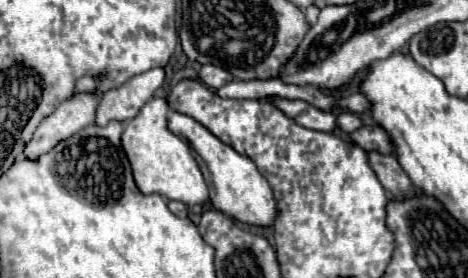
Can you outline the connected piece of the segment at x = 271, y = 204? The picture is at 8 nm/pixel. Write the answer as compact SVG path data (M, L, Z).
M181 112L169 114L169 130L191 144L193 157L207 185L214 188L215 193L211 193L209 198L219 212L233 216L235 220L239 220L243 224L251 224L251 226L259 226L259 228L273 226L273 220L279 216L273 190L271 190L269 182L259 174L257 166L247 156L237 154L231 146L223 144L217 136L213 136L197 120L193 120L191 116L181 114Z

